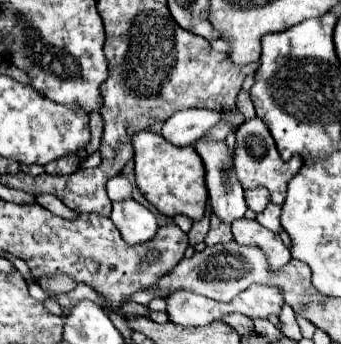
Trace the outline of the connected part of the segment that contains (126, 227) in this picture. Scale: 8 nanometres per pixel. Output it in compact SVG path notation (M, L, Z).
M135 199L113 201L111 221L121 231L121 237L127 243L145 243L157 233L155 215Z

